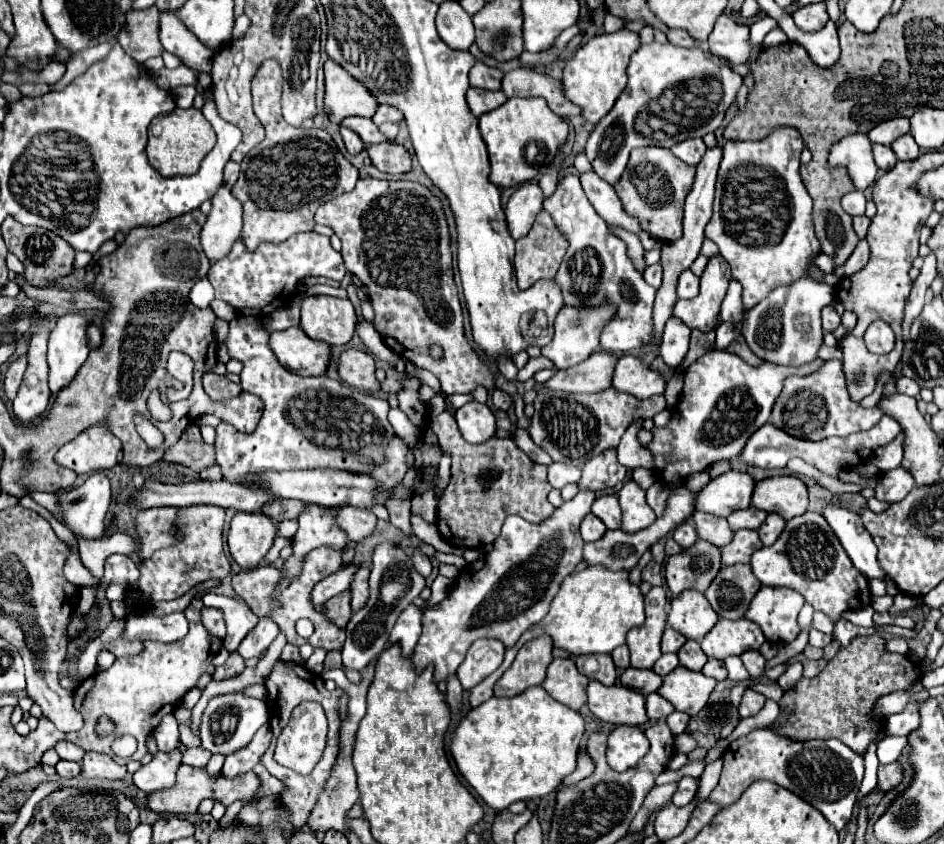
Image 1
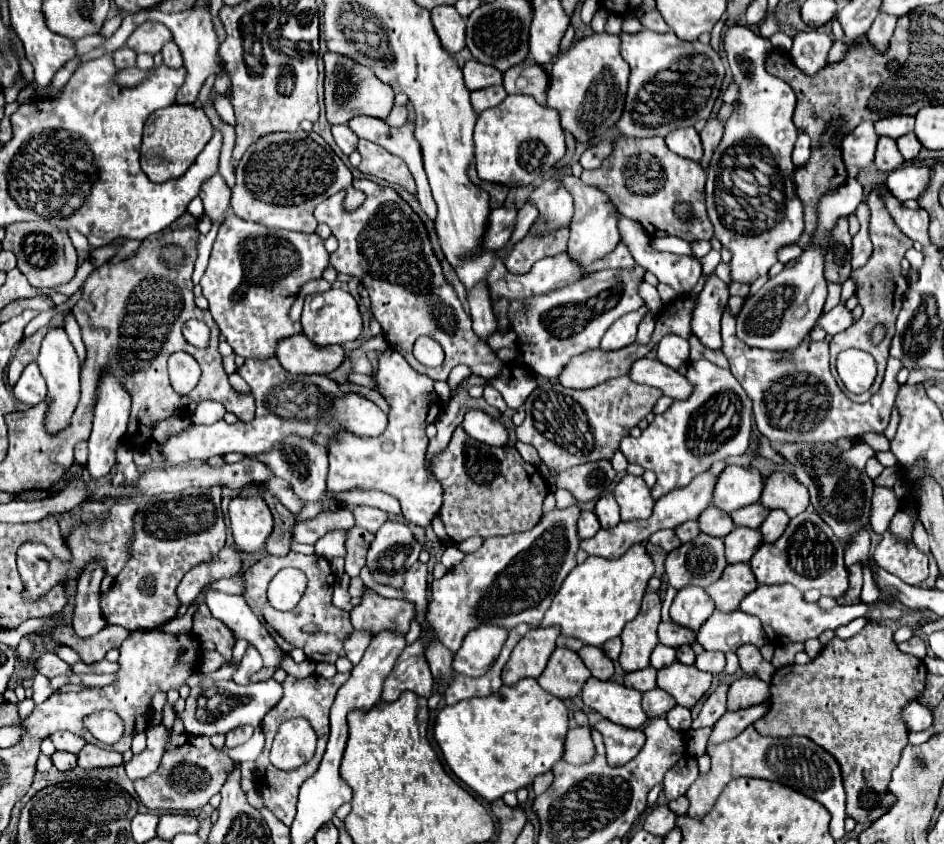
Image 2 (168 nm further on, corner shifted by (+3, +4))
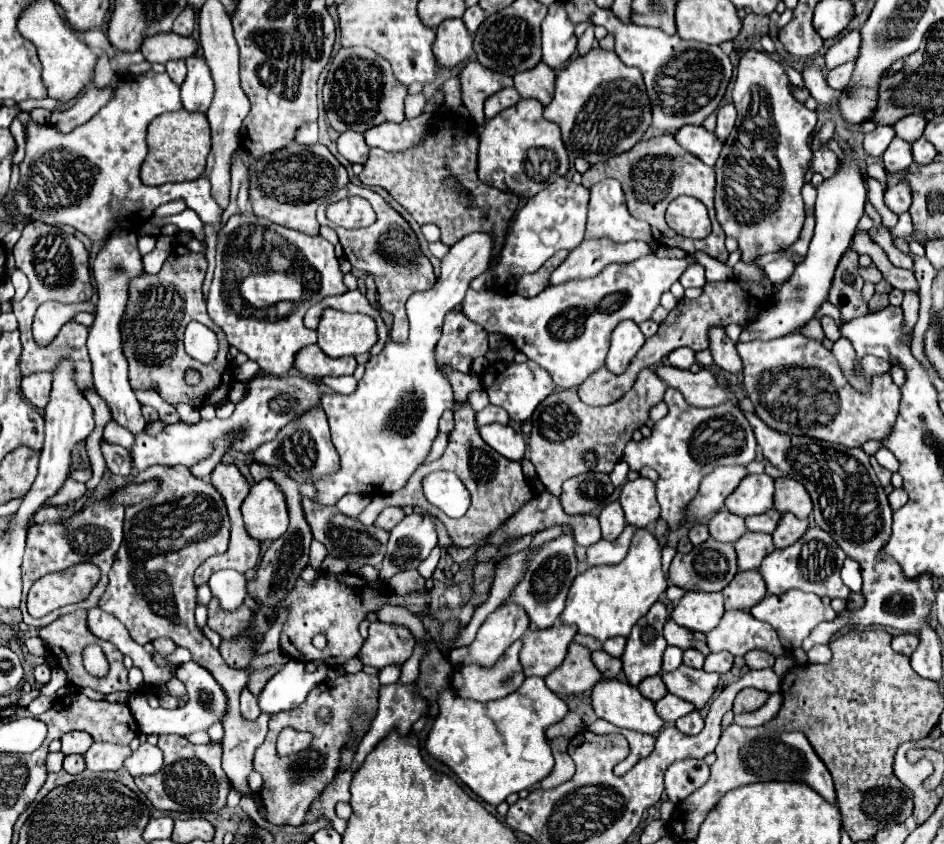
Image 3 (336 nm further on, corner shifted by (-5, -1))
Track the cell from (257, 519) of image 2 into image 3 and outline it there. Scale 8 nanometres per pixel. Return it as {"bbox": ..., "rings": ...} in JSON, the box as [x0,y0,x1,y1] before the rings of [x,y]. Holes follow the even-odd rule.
{"bbox":[242,480,288,540],"rings":[[[262,480],[250,488],[242,504],[246,530],[256,540],[278,540],[288,528],[284,494],[272,480]]]}

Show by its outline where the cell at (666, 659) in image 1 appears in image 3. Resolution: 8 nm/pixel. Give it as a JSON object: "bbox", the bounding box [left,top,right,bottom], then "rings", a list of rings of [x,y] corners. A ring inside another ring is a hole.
{"bbox":[662,646,682,672],"rings":[[[668,646],[664,652],[664,662],[662,662],[662,672],[672,672],[682,664],[682,650],[676,646]]]}

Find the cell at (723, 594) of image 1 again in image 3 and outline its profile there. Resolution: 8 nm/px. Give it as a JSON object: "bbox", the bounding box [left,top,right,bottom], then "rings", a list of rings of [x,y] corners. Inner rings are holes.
{"bbox":[722,570,768,610],"rings":[[[746,570],[738,572],[732,584],[728,584],[728,588],[722,590],[722,594],[726,610],[750,610],[768,594],[768,590],[758,570]]]}

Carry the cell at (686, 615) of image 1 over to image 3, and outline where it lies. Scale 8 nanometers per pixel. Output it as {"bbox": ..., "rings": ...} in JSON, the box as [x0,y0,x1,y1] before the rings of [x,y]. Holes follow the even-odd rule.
{"bbox":[672,592,724,632],"rings":[[[686,592],[672,610],[672,620],[684,628],[710,632],[724,614],[724,598],[720,592]]]}

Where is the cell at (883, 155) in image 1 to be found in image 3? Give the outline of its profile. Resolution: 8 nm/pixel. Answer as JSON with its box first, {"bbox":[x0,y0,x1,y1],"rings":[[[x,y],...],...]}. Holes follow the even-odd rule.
{"bbox":[884,138,914,172],"rings":[[[894,138],[890,142],[890,146],[886,148],[884,156],[884,168],[886,172],[902,172],[902,170],[908,170],[910,164],[914,162],[912,160],[912,152],[910,152],[910,144],[900,140],[900,138]]]}

